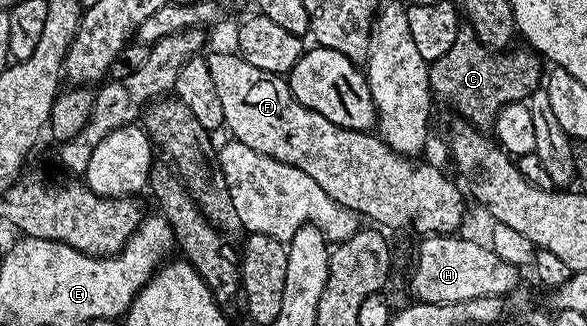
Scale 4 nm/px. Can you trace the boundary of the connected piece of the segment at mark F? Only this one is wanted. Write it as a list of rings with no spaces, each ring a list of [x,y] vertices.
[[[239,52],[207,54],[206,60],[210,79],[214,79],[214,87],[222,103],[224,125],[235,140],[246,143],[246,147],[262,155],[270,155],[270,159],[278,159],[290,167],[306,171],[306,175],[310,175],[310,179],[314,179],[314,183],[318,183],[330,199],[361,218],[369,217],[372,220],[369,222],[385,230],[416,228],[420,235],[452,235],[459,230],[456,228],[464,221],[466,197],[461,186],[455,180],[452,182],[442,170],[432,165],[419,165],[419,160],[394,152],[375,132],[339,129],[330,123],[330,119],[318,115],[318,111],[302,107],[281,74],[267,73],[262,71],[262,67],[254,67],[254,63],[246,63]]]

